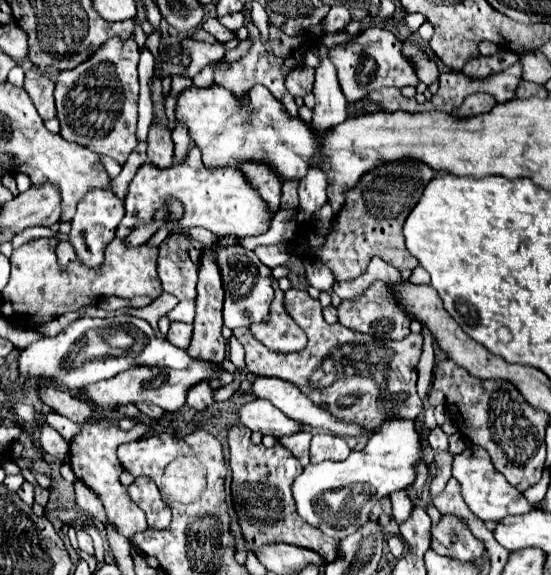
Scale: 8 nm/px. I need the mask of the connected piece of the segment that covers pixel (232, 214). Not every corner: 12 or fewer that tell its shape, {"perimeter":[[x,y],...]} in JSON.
{"perimeter":[[144,163],[116,237],[150,223],[168,195],[184,203],[182,229],[258,237],[268,203],[240,167]]}

